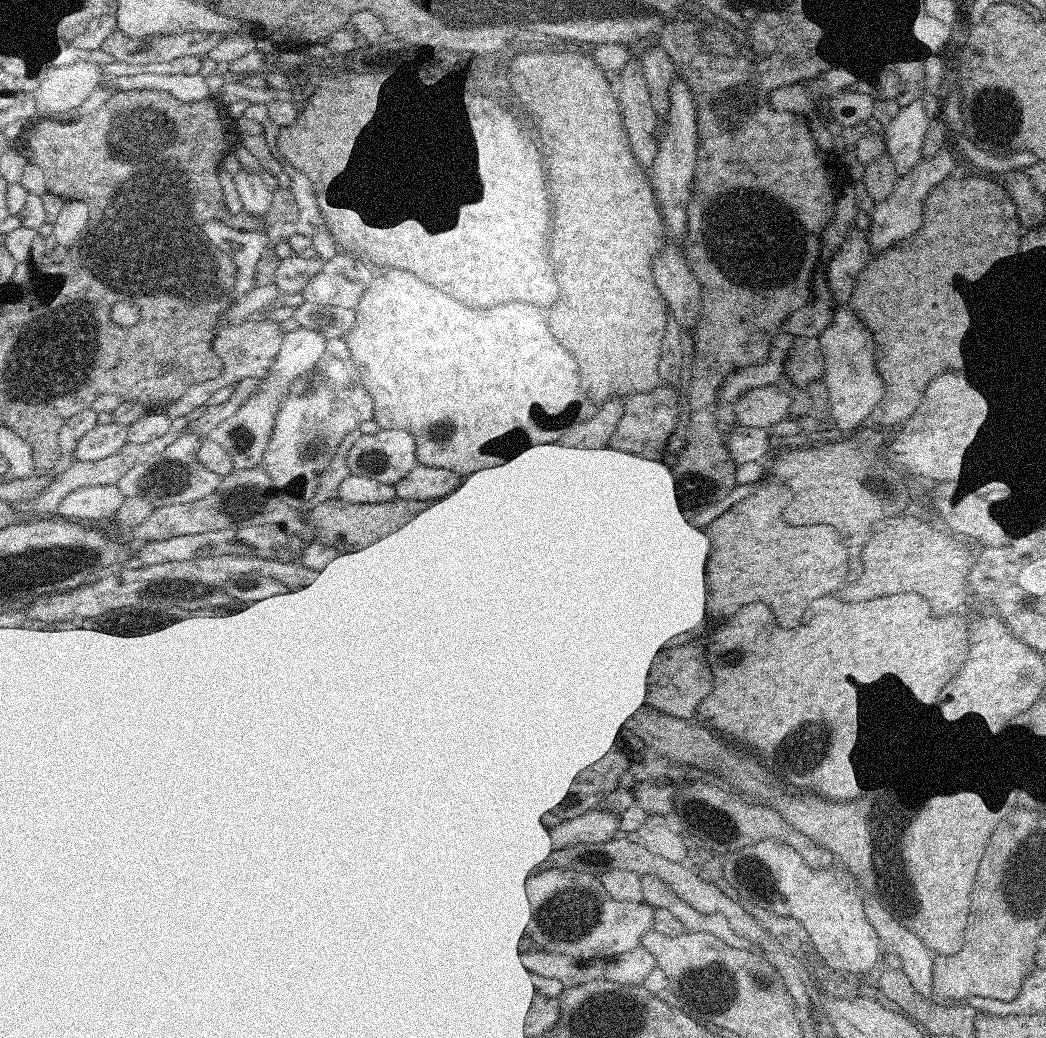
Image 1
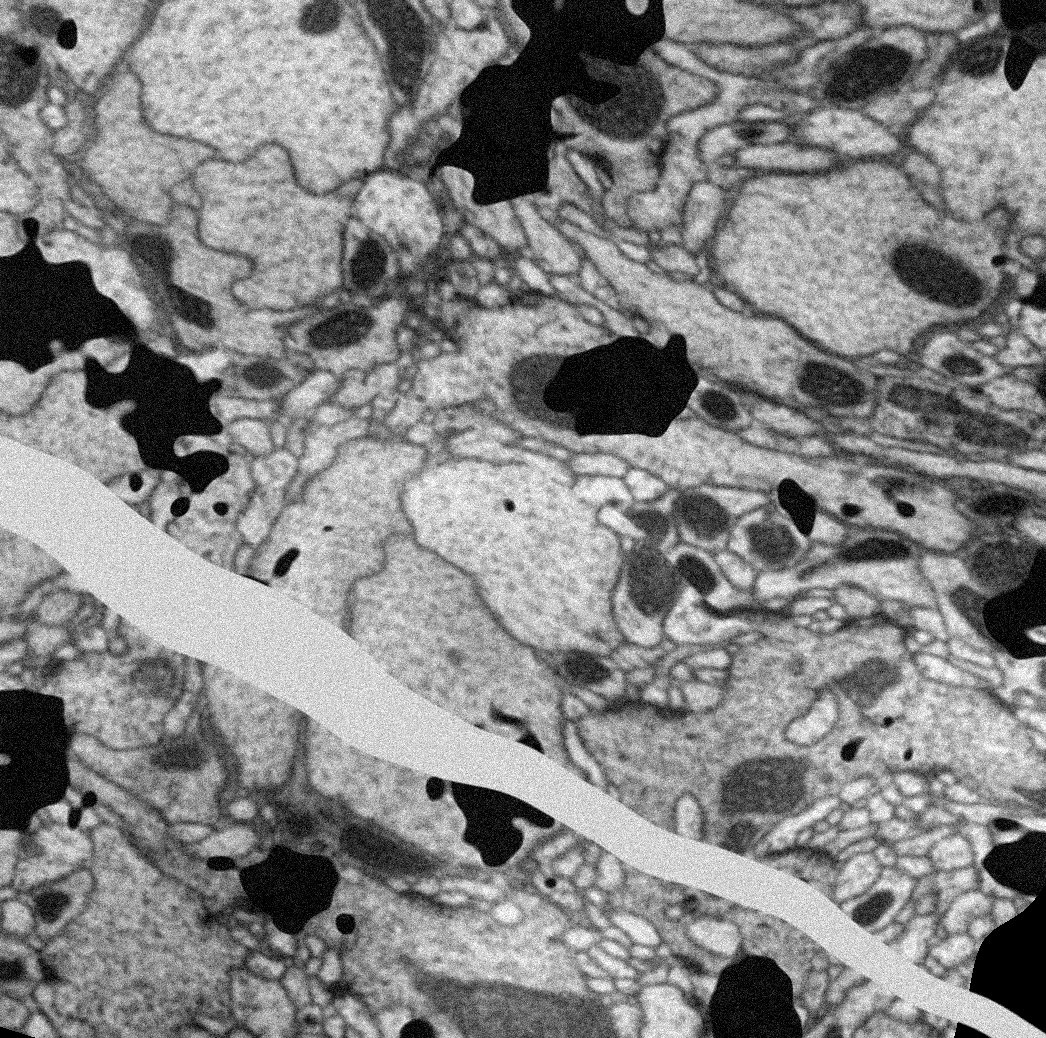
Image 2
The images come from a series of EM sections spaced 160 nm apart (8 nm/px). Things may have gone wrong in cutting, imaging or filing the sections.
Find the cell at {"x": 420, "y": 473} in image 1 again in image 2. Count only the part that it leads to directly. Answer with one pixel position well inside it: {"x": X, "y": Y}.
{"x": 584, "y": 464}

